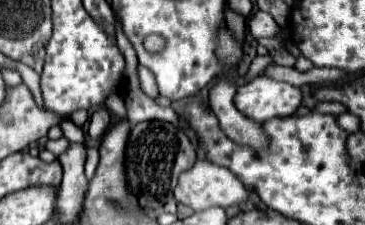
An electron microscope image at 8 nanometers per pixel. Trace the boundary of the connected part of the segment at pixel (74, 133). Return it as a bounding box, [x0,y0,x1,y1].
[61,119,85,141]

